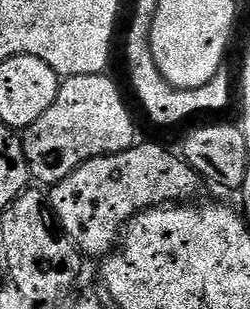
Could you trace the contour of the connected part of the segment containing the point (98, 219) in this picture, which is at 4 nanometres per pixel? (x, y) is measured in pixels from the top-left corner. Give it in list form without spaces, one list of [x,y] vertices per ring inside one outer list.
[[[136,143],[124,152],[112,156],[98,156],[82,164],[73,174],[50,189],[51,209],[55,211],[58,227],[66,232],[68,238],[79,249],[84,257],[99,256],[106,258],[112,255],[113,249],[120,243],[121,233],[131,223],[131,219],[150,208],[166,206],[176,202],[187,202],[199,192],[201,177],[182,155],[170,152],[159,144]]]

